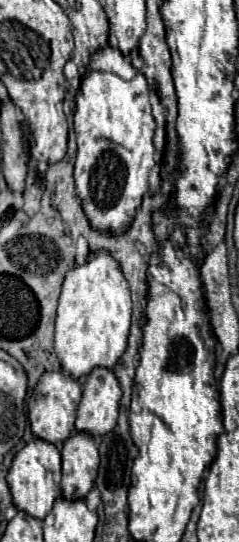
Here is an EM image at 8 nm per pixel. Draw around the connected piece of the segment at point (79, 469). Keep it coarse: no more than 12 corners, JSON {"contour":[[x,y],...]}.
{"contour":[[86,433],[62,445],[62,497],[84,499],[98,473]]}

